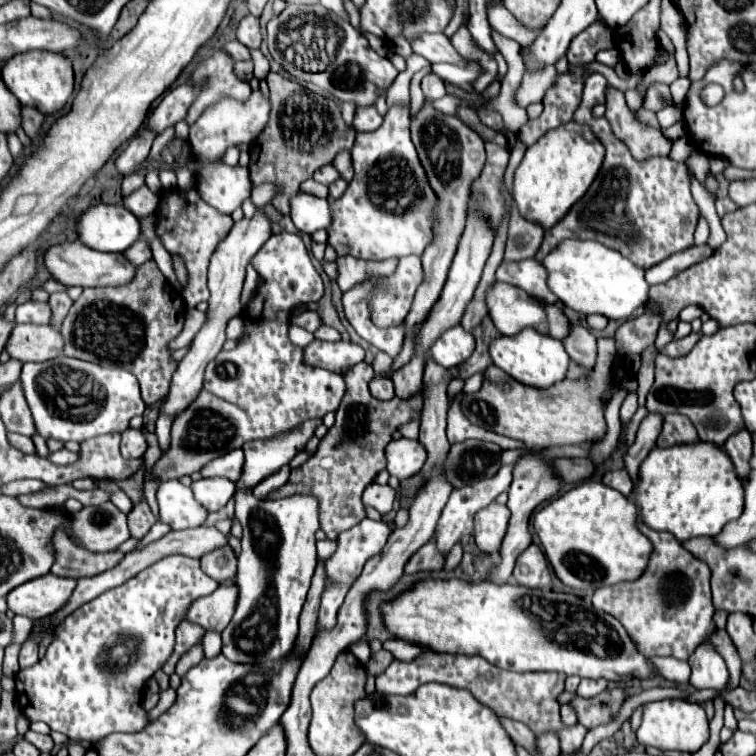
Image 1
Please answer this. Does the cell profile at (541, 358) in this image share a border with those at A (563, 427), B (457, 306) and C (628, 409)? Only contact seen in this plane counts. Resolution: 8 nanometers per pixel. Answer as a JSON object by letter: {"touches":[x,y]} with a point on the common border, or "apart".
{"A":{"touches":[522,382]},"B":"apart","C":"apart"}

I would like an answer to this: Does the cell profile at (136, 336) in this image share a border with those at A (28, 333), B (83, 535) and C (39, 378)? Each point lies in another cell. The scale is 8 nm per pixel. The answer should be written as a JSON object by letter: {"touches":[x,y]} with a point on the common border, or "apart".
{"A":{"touches":[61,339]},"B":"apart","C":{"touches":[113,365]}}

